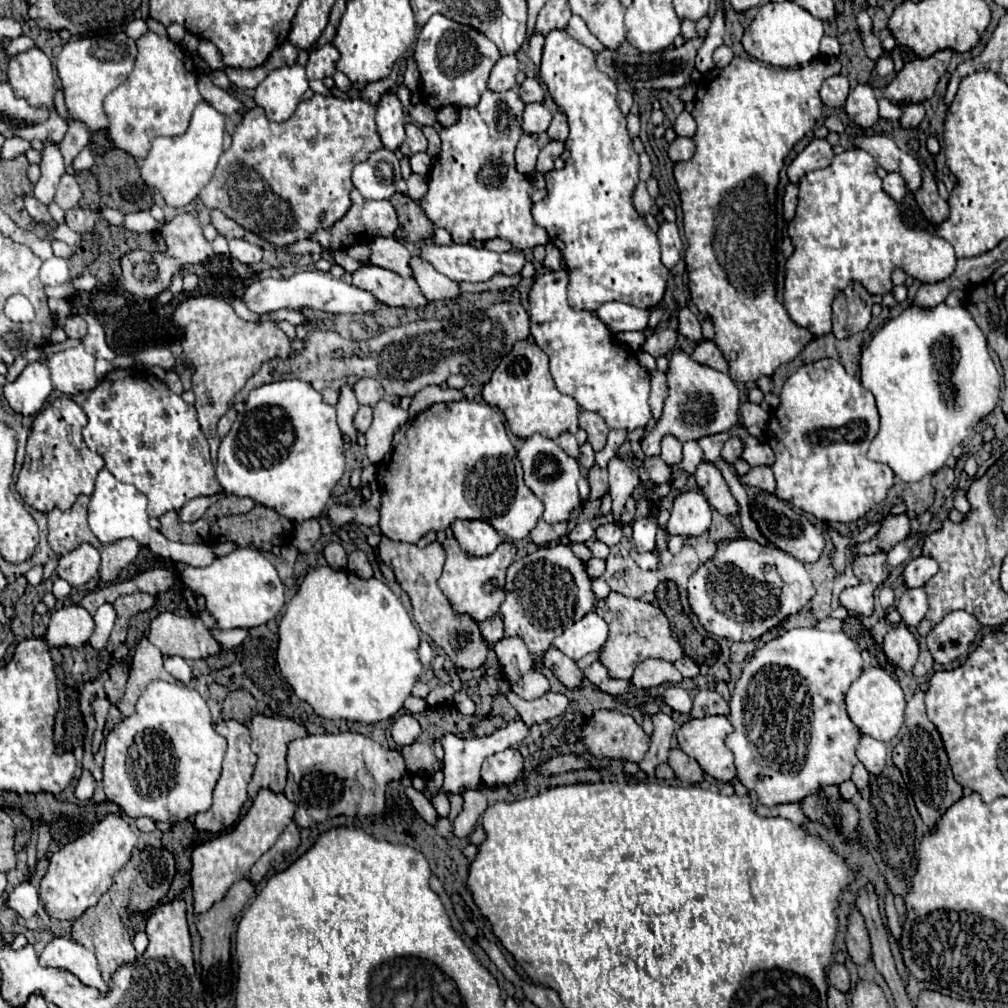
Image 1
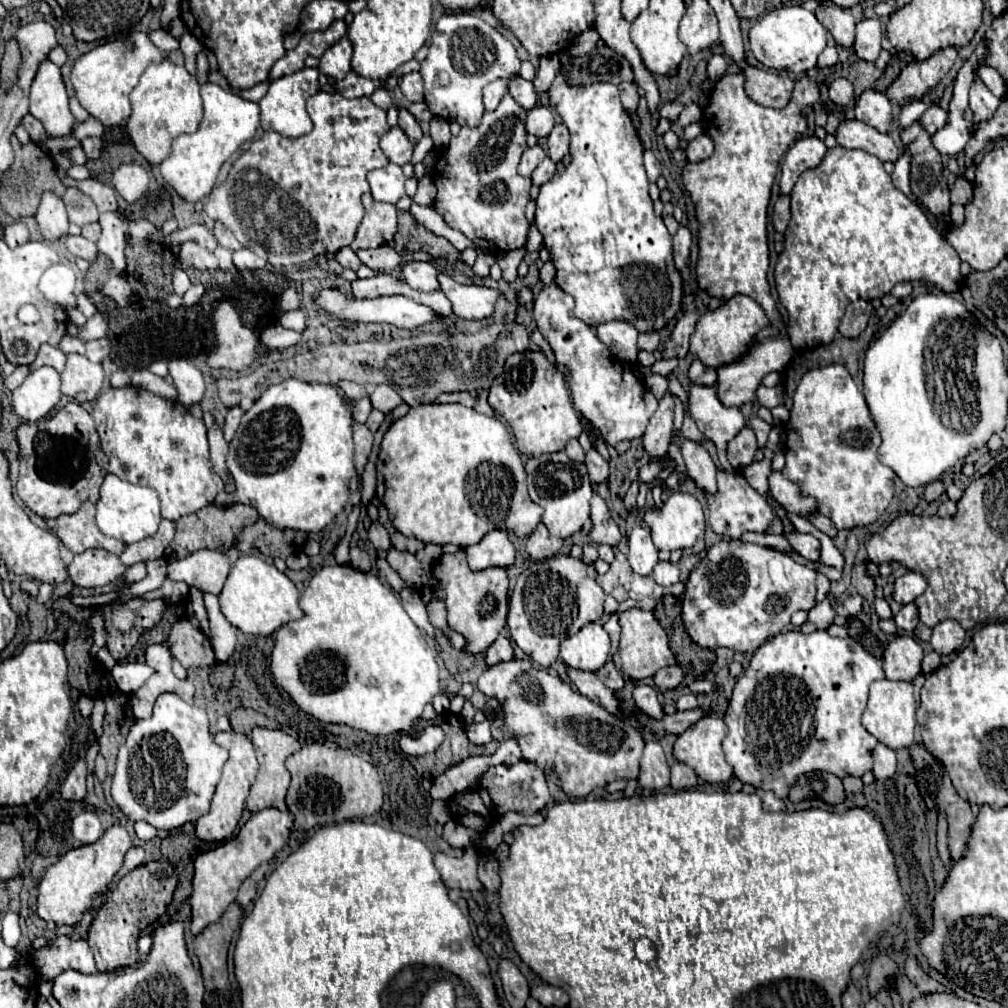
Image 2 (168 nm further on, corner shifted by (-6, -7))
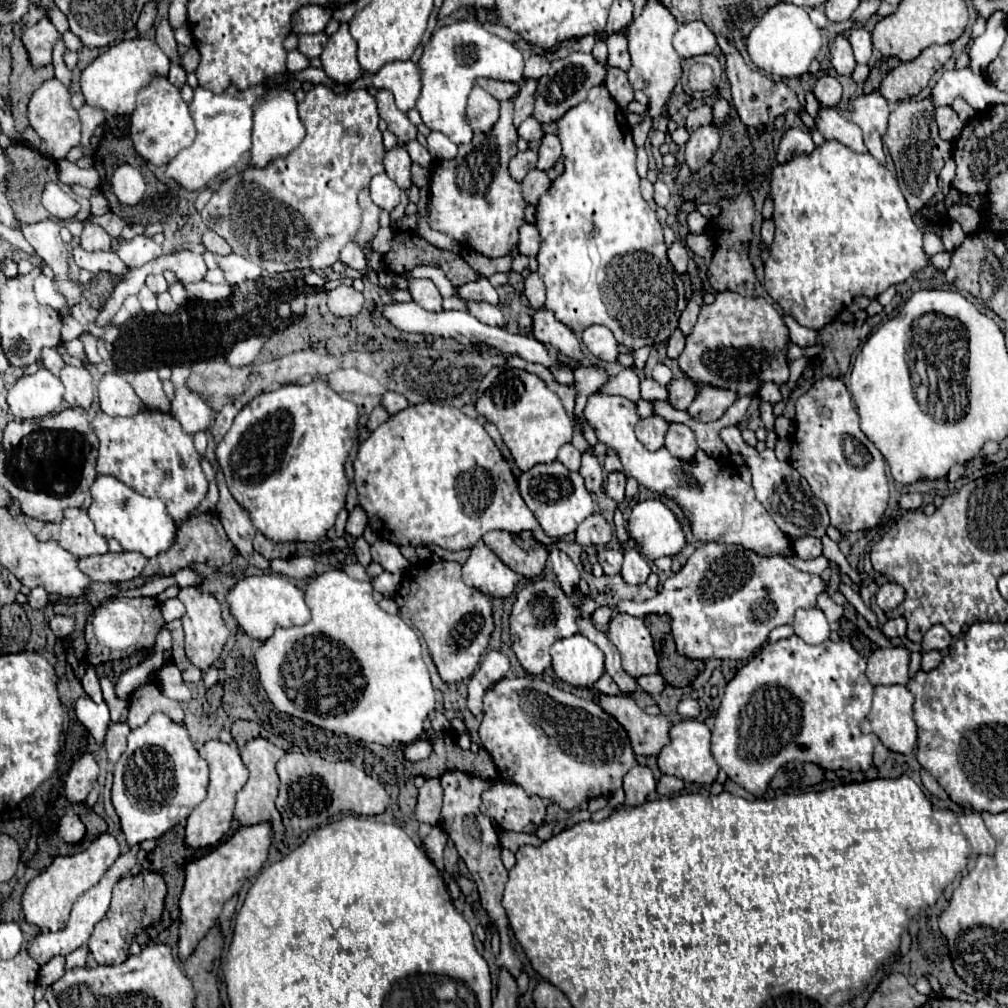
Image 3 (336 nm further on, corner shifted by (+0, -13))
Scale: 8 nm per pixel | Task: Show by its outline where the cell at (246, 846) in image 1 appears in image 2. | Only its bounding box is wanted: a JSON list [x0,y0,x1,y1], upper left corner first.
[191,807,293,933]

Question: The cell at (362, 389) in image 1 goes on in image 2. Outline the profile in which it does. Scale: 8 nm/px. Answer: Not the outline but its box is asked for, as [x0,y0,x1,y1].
[371,385,403,413]

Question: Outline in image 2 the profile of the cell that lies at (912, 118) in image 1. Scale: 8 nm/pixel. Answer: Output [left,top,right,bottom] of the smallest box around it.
[919,107,947,135]

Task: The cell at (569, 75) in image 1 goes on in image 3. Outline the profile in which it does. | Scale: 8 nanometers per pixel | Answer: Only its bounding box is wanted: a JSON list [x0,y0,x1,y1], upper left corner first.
[537,85,685,349]

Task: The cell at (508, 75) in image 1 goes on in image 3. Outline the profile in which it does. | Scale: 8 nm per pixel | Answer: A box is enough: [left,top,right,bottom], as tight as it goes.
[465,85,499,133]

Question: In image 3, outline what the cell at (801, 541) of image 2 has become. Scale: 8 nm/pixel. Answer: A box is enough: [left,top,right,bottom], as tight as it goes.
[793,537,821,559]

